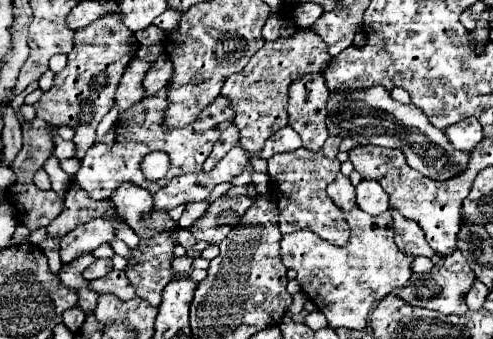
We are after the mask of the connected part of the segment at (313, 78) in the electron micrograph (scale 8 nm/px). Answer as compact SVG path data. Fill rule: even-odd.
M321 72L301 76L289 86L289 126L301 136L303 148L311 152L317 152L329 138L325 128L327 96L329 88Z

